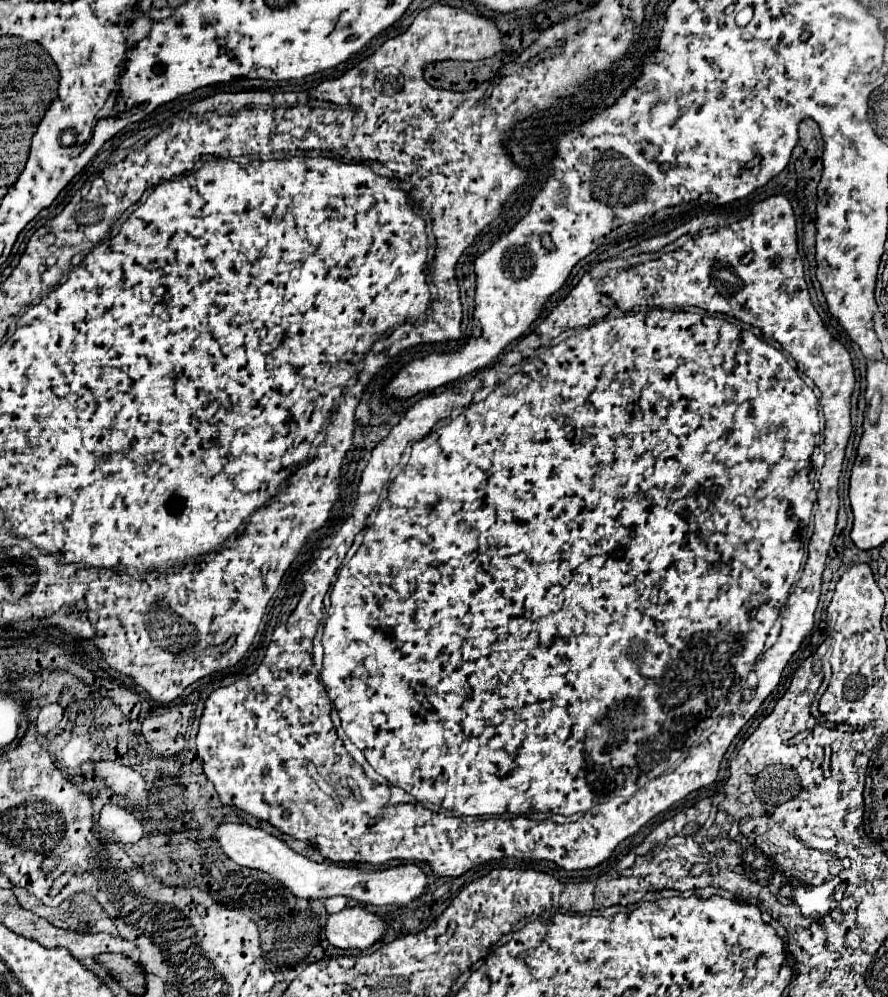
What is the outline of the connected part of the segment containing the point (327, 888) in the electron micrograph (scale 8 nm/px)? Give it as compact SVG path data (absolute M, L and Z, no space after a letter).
M222 824L216 832L216 840L220 842L224 854L240 866L256 868L278 882L282 882L294 896L298 898L330 898L330 896L346 896L360 904L374 906L404 906L418 898L426 890L426 874L416 864L400 864L388 868L348 868L336 866L332 862L312 862L306 856L300 856L292 848L288 848L280 838L252 828L248 824Z

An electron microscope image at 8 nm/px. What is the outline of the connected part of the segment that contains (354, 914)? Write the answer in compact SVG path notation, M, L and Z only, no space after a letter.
M348 906L326 920L326 938L336 948L366 950L386 934L386 920L364 906Z

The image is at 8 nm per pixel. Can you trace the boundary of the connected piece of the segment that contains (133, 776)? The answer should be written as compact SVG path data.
M92 762L92 766L94 766L94 774L102 776L102 780L114 790L114 794L126 796L128 804L132 804L138 810L144 810L148 806L146 782L138 772L118 762Z

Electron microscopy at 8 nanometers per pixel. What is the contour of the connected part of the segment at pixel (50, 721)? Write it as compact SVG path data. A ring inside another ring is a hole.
M48 704L40 710L40 716L36 720L36 728L40 734L46 734L50 732L52 728L56 728L56 724L60 724L64 716L64 708L60 704Z

